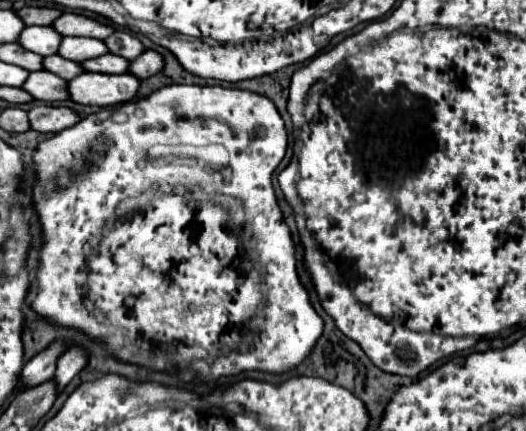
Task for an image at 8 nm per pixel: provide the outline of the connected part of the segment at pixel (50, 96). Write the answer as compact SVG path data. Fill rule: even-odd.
M31 72L27 82L23 84L23 88L27 88L27 92L31 92L31 96L35 96L37 100L43 102L55 102L55 100L67 100L69 98L69 90L67 90L67 80L59 78L53 72Z

